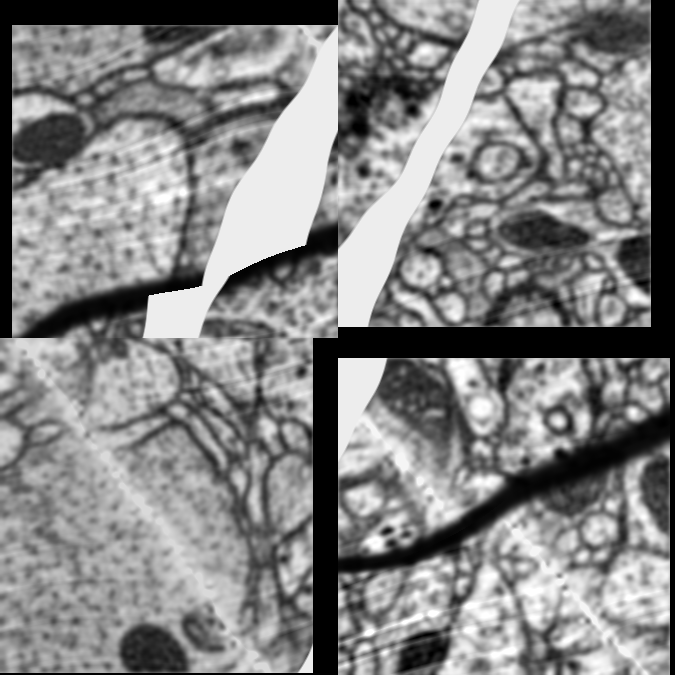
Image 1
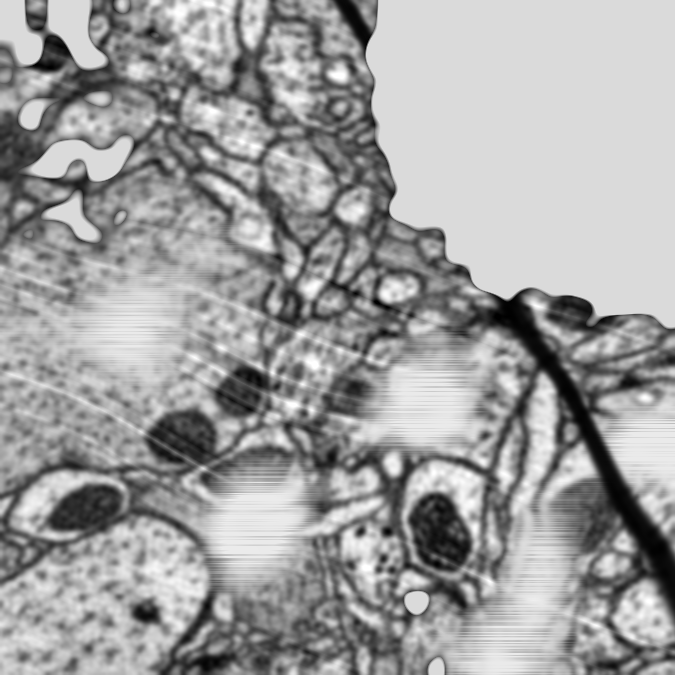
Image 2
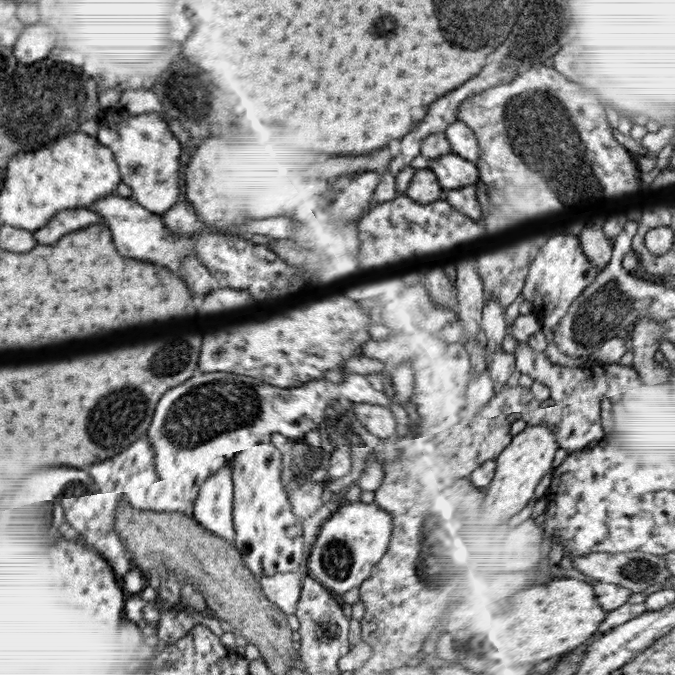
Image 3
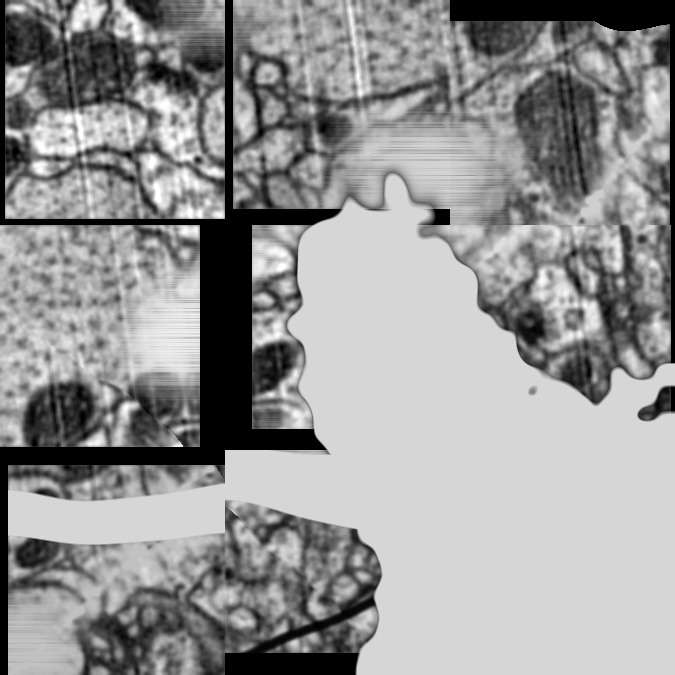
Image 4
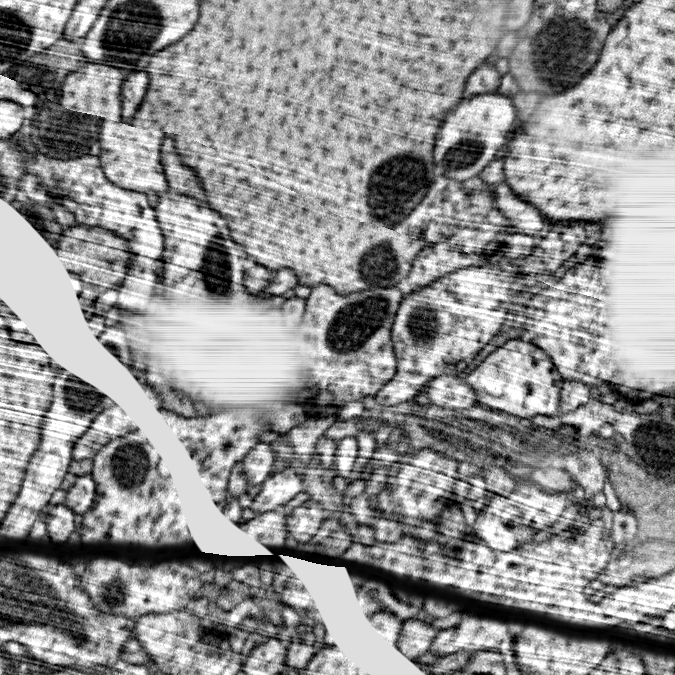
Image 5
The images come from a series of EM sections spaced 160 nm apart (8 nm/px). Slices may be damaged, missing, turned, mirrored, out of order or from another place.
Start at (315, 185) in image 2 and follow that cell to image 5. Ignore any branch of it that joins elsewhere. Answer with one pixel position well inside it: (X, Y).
(101, 256)

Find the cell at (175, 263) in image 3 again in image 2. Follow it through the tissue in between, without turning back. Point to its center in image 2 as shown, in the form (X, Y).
(152, 149)

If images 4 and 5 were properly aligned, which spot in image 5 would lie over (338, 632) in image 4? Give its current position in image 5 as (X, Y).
(568, 525)

